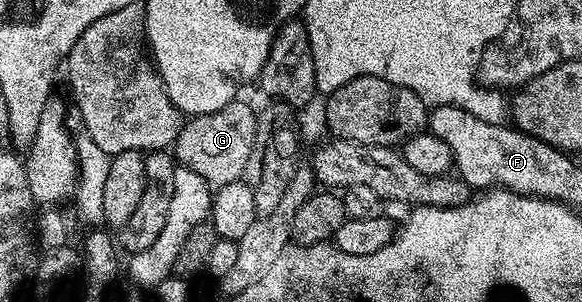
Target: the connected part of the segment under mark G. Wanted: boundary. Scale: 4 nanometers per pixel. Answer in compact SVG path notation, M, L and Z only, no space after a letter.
M240 101L228 102L226 108L218 108L218 112L189 117L181 125L174 143L175 161L190 168L190 172L198 172L198 176L202 176L202 180L213 188L234 184L245 177L247 160L256 136L257 111Z

